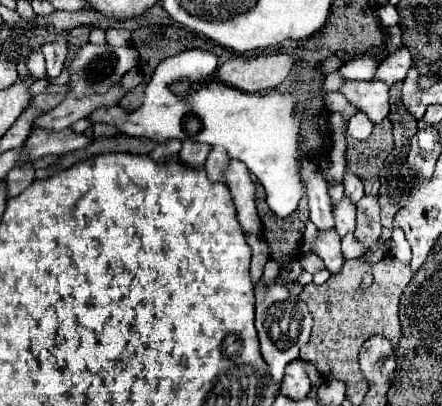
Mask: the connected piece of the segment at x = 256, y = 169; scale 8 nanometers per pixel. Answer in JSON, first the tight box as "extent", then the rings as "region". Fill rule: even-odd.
{"extent":[88,48,306,218],"region":[[[200,48],[184,50],[158,64],[152,80],[144,90],[144,102],[136,112],[126,114],[120,106],[96,108],[88,116],[88,120],[94,124],[114,124],[128,136],[144,136],[158,144],[166,144],[174,138],[192,138],[208,146],[220,146],[228,152],[230,158],[242,160],[248,170],[258,176],[260,184],[266,190],[266,202],[270,210],[280,218],[286,218],[298,208],[298,202],[306,192],[300,180],[300,162],[304,158],[304,150],[300,146],[302,136],[296,98],[282,92],[250,94],[220,82],[212,82],[216,66],[216,54]],[[180,80],[188,80],[192,84],[186,98],[180,98],[170,90],[170,84]],[[190,114],[198,116],[198,120],[202,122],[202,130],[194,136],[184,130],[184,118]]]}

